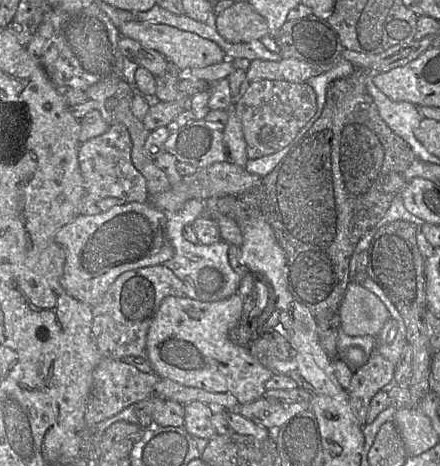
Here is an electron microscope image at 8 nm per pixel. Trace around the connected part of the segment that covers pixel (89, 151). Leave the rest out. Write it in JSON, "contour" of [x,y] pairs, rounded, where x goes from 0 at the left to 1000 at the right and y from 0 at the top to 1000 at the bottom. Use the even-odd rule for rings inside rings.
{"contour":[[[275,264],[248,270],[232,290],[182,309],[177,345],[195,416],[227,425],[259,423],[286,436],[336,431],[332,386],[300,350],[298,318],[295,288]]]}

